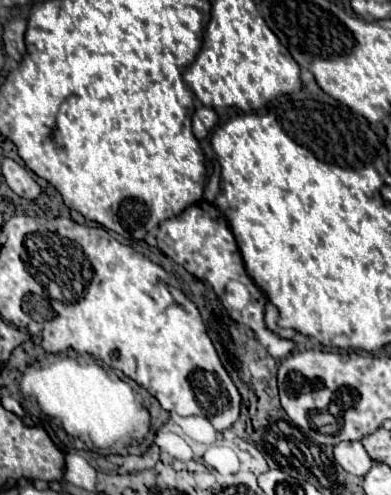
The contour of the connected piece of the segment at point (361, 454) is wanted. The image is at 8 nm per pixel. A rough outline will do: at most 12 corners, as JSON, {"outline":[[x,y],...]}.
{"outline":[[360,443],[336,445],[344,471],[364,477],[372,459]]}

